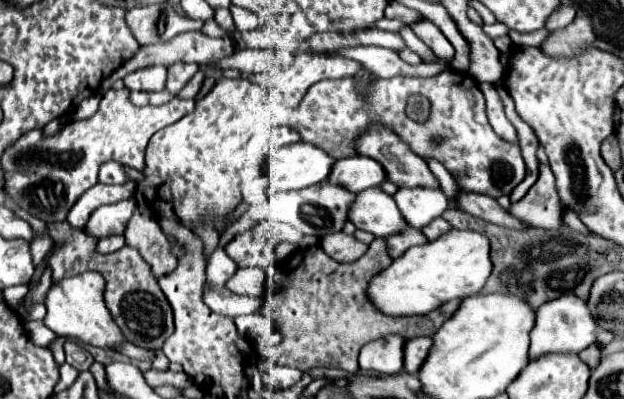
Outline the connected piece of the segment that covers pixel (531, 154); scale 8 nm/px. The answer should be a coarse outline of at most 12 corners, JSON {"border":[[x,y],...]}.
{"border":[[499,87],[507,119],[515,125],[523,159],[525,179],[511,191],[511,203],[519,201],[539,177],[537,135],[517,115],[513,99]]}

